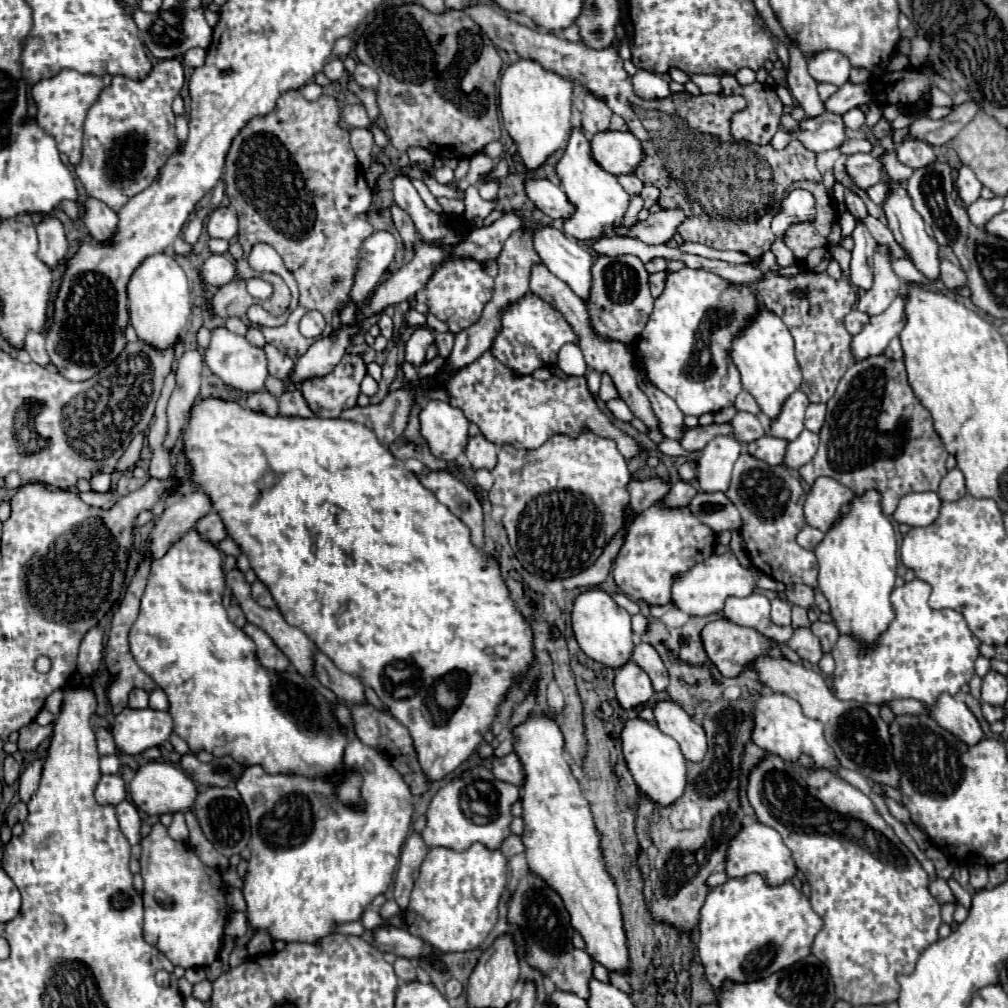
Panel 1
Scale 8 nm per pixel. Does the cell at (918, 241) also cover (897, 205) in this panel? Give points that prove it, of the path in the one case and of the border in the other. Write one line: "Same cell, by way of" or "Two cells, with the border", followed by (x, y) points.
Same cell, by way of (907, 224)

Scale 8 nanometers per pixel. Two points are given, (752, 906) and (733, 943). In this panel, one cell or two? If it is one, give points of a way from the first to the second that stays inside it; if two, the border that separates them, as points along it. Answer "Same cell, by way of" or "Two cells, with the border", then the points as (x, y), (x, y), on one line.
Same cell, by way of (738, 919), (739, 949)

